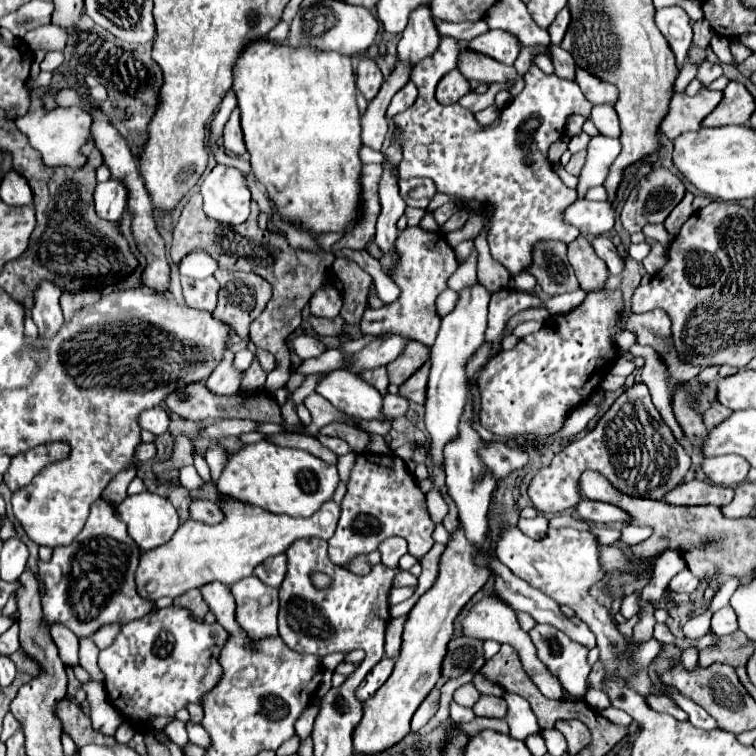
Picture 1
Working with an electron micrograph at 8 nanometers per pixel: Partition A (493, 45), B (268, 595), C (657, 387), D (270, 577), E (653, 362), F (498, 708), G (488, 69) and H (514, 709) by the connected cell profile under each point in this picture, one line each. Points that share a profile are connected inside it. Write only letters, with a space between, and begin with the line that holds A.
A
B
C E
D
F
G
H

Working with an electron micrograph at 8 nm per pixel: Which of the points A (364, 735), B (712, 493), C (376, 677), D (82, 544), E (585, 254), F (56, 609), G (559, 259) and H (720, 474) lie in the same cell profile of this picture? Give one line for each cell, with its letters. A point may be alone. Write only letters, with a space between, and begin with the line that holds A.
A
B
C
D F
E
G
H

